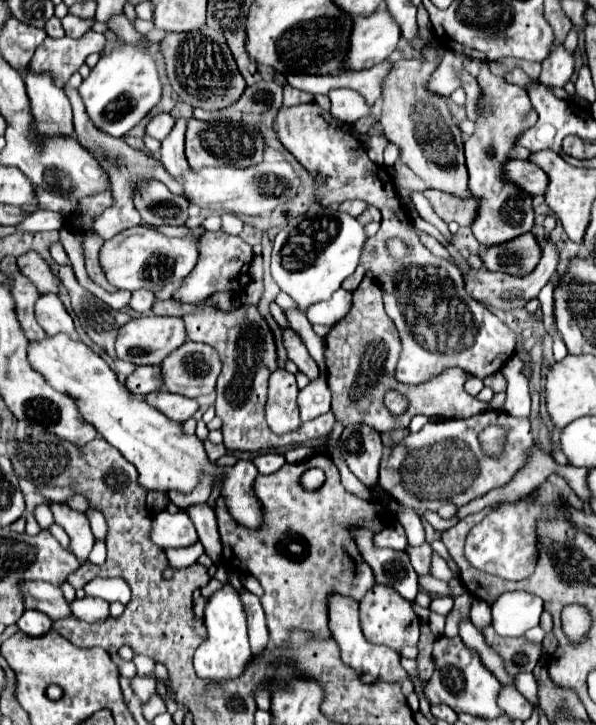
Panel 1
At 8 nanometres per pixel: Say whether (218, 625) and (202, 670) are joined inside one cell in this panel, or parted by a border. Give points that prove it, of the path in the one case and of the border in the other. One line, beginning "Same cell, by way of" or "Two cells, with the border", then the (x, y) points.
Same cell, by way of (200, 666)

